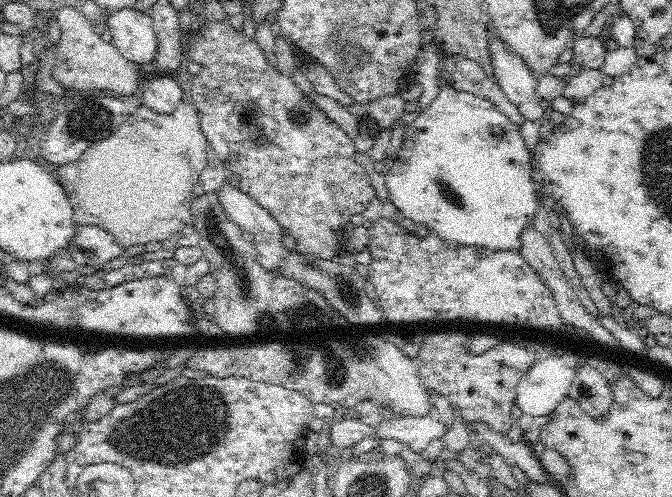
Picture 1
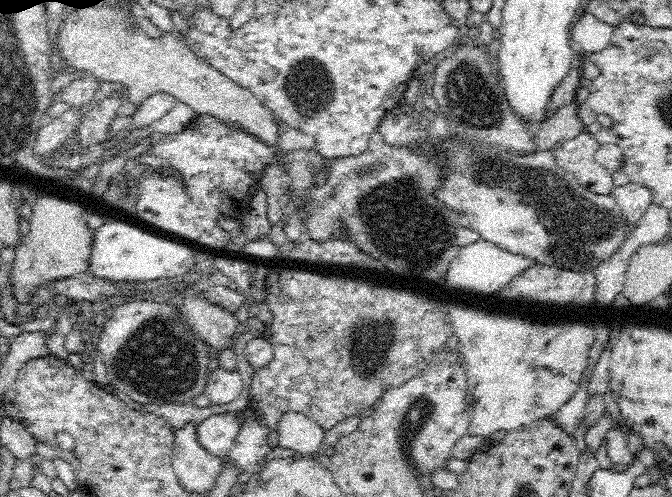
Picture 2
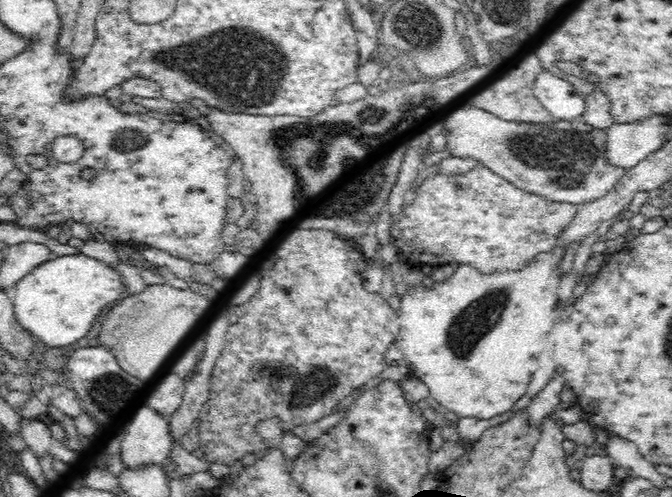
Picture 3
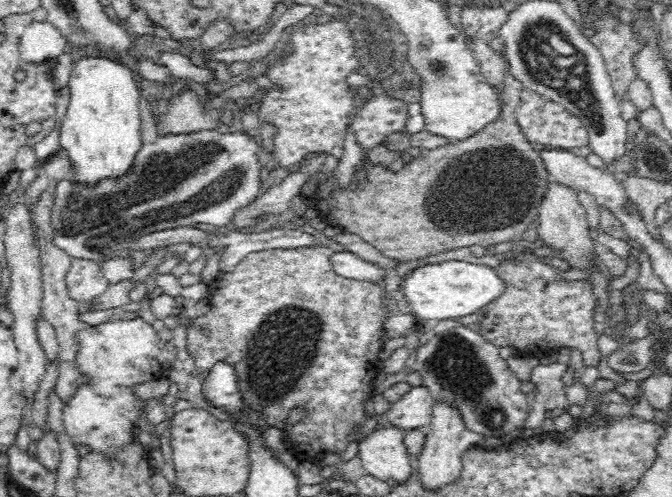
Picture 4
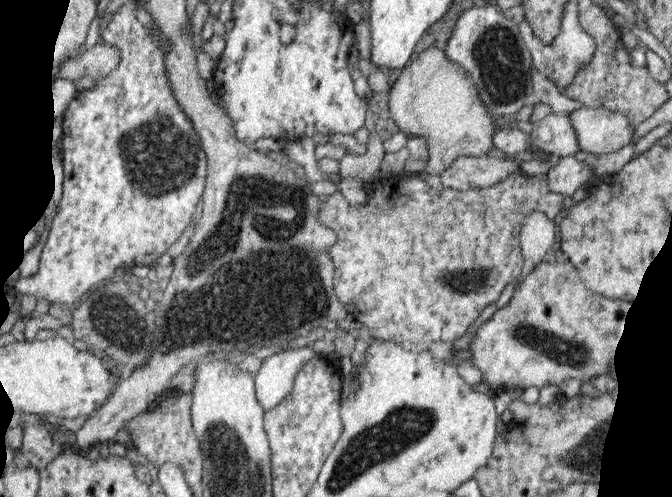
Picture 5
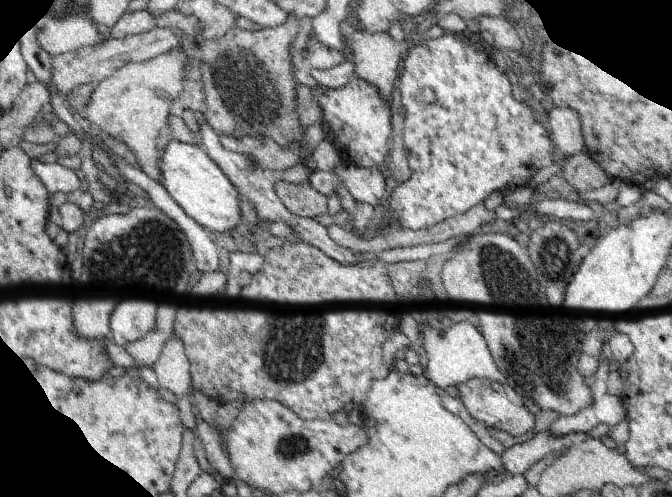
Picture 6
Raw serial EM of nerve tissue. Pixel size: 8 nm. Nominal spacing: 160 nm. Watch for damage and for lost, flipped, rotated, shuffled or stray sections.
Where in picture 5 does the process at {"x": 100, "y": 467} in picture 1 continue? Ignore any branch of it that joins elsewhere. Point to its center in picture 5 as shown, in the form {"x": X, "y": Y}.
{"x": 100, "y": 60}

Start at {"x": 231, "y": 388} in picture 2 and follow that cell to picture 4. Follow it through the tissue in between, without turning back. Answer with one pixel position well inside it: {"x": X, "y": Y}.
{"x": 415, "y": 411}

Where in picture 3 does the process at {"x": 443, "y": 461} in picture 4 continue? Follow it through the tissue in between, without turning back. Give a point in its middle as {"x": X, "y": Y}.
{"x": 146, "y": 488}

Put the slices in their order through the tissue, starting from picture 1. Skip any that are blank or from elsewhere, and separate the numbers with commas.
1, 3, 5, 2, 6, 4

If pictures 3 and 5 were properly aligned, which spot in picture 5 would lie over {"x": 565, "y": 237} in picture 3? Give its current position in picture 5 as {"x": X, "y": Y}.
{"x": 302, "y": 482}

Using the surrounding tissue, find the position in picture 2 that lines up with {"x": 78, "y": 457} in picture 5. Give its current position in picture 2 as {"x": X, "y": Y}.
{"x": 590, "y": 51}

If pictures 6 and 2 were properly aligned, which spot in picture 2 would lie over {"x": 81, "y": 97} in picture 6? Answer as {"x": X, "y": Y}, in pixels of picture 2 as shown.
{"x": 38, "y": 273}

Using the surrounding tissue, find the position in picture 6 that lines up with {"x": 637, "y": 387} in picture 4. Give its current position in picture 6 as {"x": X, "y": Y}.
{"x": 17, "y": 176}

